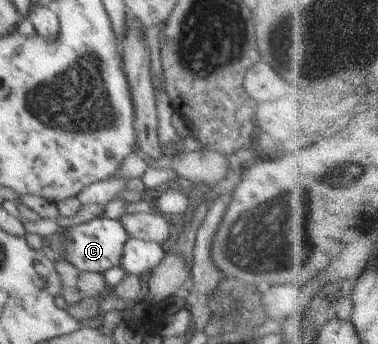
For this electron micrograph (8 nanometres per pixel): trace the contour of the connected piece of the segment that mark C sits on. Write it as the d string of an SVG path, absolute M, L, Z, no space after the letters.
M97 217L89 222L74 225L69 227L63 234L60 244L62 245L62 258L58 257L60 260L65 260L69 264L72 264L77 270L81 272L92 272L96 274L103 274L106 270L109 270L115 266L120 266L120 261L122 258L123 248L125 242L128 240L129 236L127 232L123 229L123 226L117 220L111 220L111 218L100 218Z

